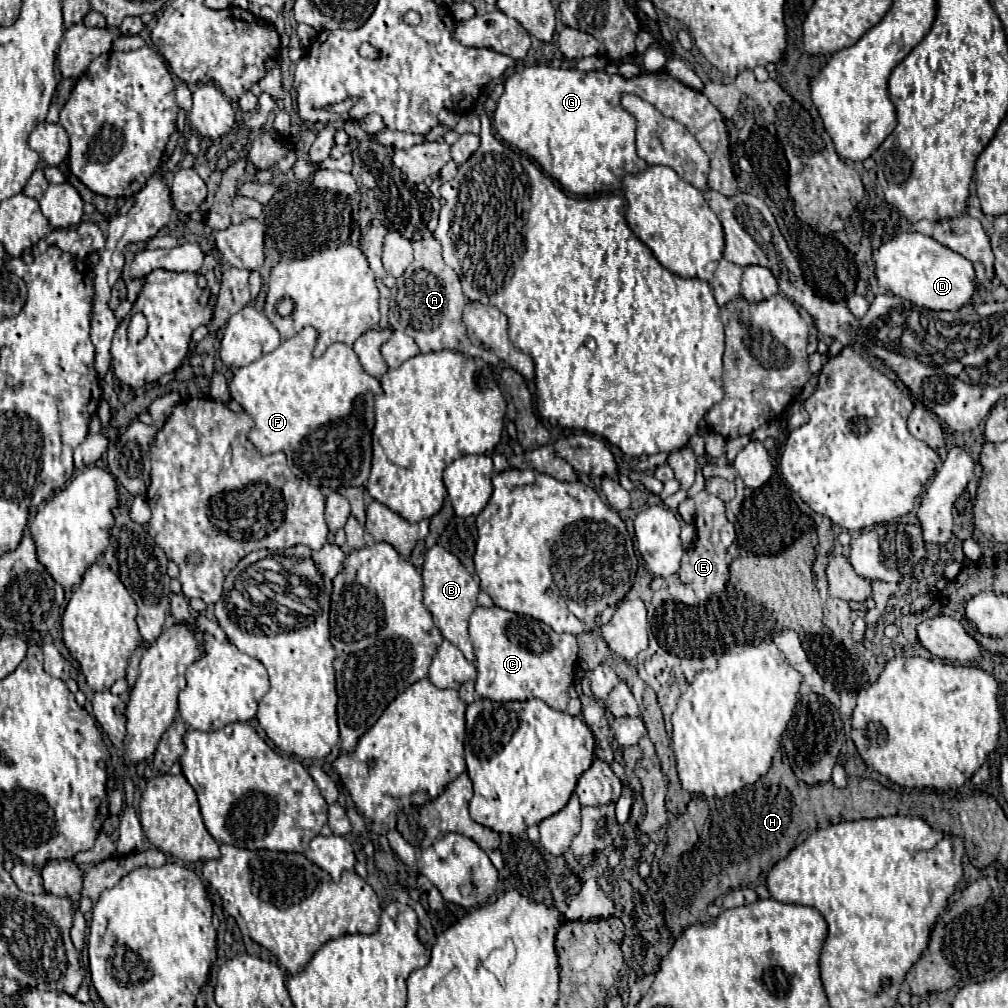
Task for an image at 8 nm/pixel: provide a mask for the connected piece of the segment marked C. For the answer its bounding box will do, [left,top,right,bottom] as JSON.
[469,606,579,710]

